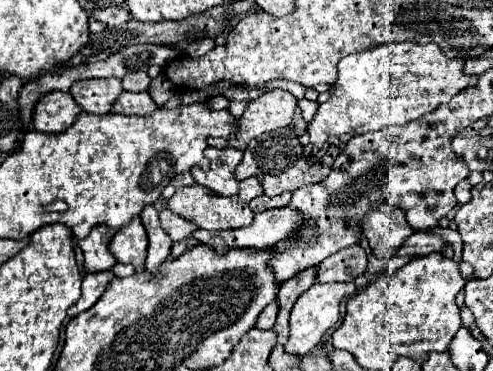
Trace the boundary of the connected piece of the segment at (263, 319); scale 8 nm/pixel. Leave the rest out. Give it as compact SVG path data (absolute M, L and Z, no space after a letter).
M270 303L258 317L258 323L256 327L258 329L272 329L274 327L274 321L276 321L276 313L278 313L278 303Z

